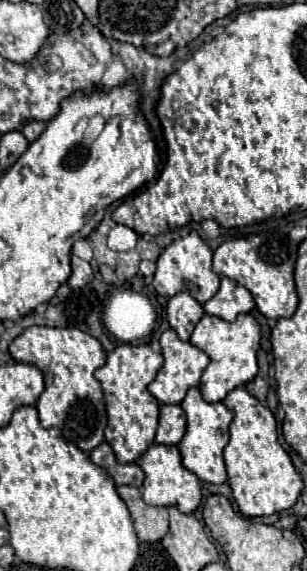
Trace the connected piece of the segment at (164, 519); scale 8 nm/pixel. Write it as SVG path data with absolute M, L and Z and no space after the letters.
M123 485L123 487L117 487L117 493L121 495L121 499L127 503L131 511L139 541L147 541L147 543L161 541L169 533L167 507L147 505L137 487Z

